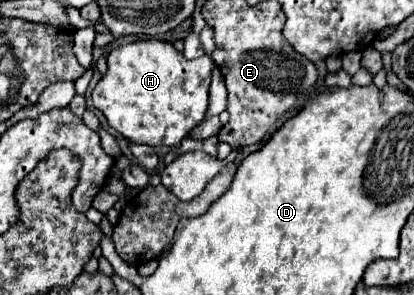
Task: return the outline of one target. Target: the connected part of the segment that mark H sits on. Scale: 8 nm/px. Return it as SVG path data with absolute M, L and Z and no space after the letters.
M132 42L108 54L108 72L94 86L92 100L108 124L126 140L172 148L204 120L214 68L210 56L186 60L170 42Z

